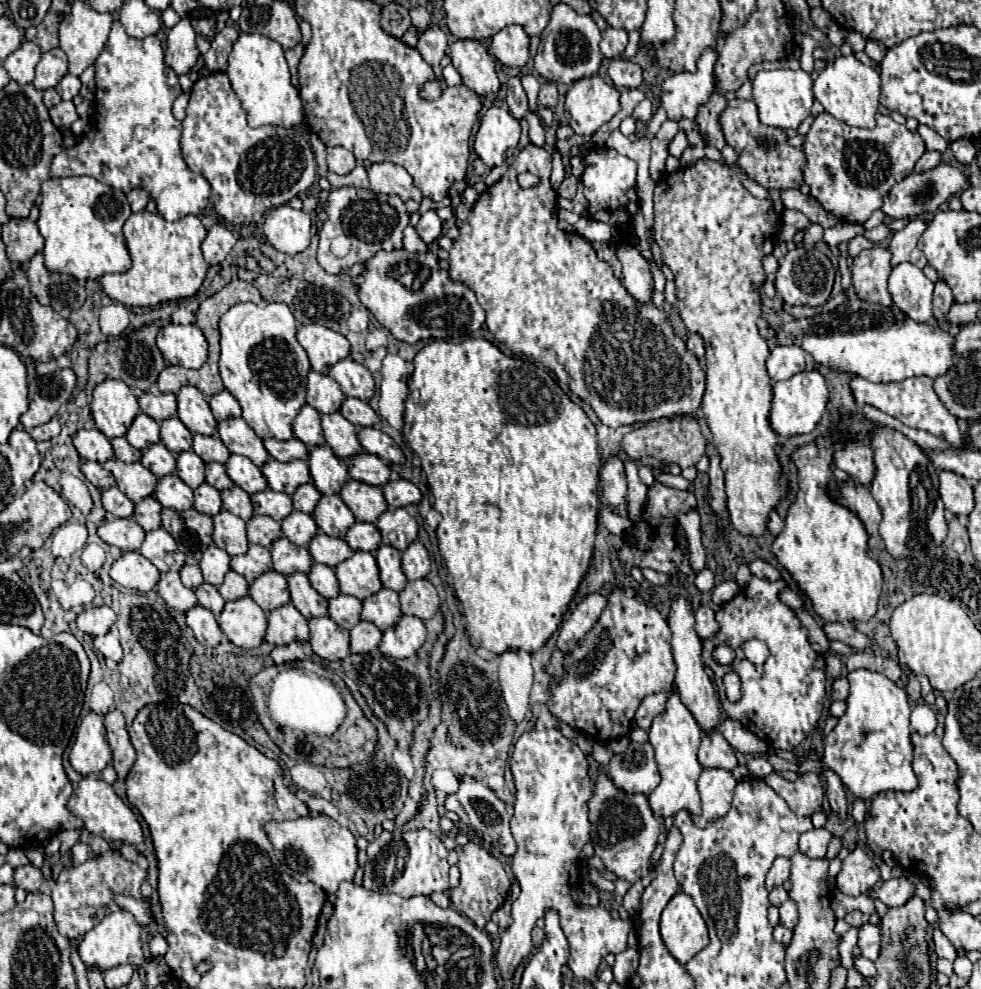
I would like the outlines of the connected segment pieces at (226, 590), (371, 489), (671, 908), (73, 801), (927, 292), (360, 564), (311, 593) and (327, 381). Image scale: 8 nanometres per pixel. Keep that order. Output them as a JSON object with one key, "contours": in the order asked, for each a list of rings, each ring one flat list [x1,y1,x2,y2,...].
{"contours":[[[229,571,225,575,223,585,219,587,219,593,221,593,221,597,225,601,235,601,235,599,241,599,241,597,245,597,249,593,249,583,239,573]],[[349,479,349,483,341,489,341,499,353,511,357,521,375,523,383,511,387,511,387,501,383,497,383,489,375,485,367,485,361,481]],[[679,891,665,907,661,915,661,937,669,953,685,965,701,949,709,945,705,921,695,907,693,899]],[[83,777,79,783,79,789,73,791,71,799,69,799,69,809,83,819,85,829,105,837,105,841,121,841,121,843,129,843,129,845,139,845,143,841,143,831,141,825,135,817,135,813,131,811,131,807,127,803,123,803,123,799,113,791,113,787,97,777]],[[911,263,893,267,889,275,889,293,893,297,893,303,913,321,927,323,933,317,933,281,927,279,919,267]],[[355,551,351,559,335,567,335,573,341,585,341,593,353,595,359,601,375,595,383,587,375,555,365,551]],[[295,573,287,577,289,591,291,591,291,603,303,613,303,617,325,617,329,601,321,597,309,583,305,573]],[[311,371,309,373,309,385,307,385,307,403,317,409,323,415,337,413,345,401,345,395,341,393,337,381,333,381,329,375]]]}

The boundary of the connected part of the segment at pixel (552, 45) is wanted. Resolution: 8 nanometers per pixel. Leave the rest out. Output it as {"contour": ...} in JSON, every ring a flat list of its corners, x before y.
{"contour":[[557,3,551,9,551,17,547,27,541,33,541,45,535,55,535,71,553,83,575,83,583,77,597,75,601,65,601,51,599,51,601,31,589,15,579,15,565,3]]}

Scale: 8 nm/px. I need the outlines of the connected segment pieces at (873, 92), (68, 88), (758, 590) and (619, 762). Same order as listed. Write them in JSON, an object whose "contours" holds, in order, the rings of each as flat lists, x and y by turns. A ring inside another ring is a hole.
{"contours":[[[855,55,837,57,831,67,825,67,823,73,813,83,815,99,823,105,827,113,831,113,835,119,849,123,851,127,875,127,875,113,879,105,879,93,881,93,881,79,879,73,873,67,863,65]],[[65,75,59,83,57,83,57,93,63,97,63,99,73,99,77,93,79,93,79,89,81,89,81,81,79,81,79,77,75,77,75,75]],[[753,575,747,587,743,587,729,603,725,603,717,611,715,619,719,623,719,631,709,639,703,639,701,659,713,671,719,701,727,715,737,721,737,713,747,713,745,727,749,727,749,731,753,731,757,737,761,737,775,749,793,751,805,739,805,735,811,733,819,723,827,689,823,657,813,651,807,639,807,629,801,625,795,611,779,599,779,593,787,587,789,585,783,579,767,581],[749,639,759,639,769,647,769,657,763,665,753,665,745,657,741,643],[719,643,727,643,735,649,737,657,733,665,723,667,713,661,711,651],[729,671,737,673,741,679,741,699,735,703,727,701,723,687,723,675]],[[629,743,623,755,611,757,607,775,625,793,649,795,661,781,651,743]]]}

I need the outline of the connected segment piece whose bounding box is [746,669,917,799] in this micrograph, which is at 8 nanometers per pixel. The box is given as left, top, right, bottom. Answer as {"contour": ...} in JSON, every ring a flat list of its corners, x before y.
{"contour":[[855,669,847,673,847,681,851,685,847,697,847,711,843,717,839,717,837,727,825,737,825,757,821,762,799,763,797,771,777,771,764,756,752,756,746,764,750,776,763,779,775,771,783,778,794,781,799,774,813,772,819,775,821,767,827,767,841,777,845,789,857,799,871,799,881,791,913,791,913,787,917,787,917,777,911,769,911,707,905,689,897,687,885,675,869,669]]}

